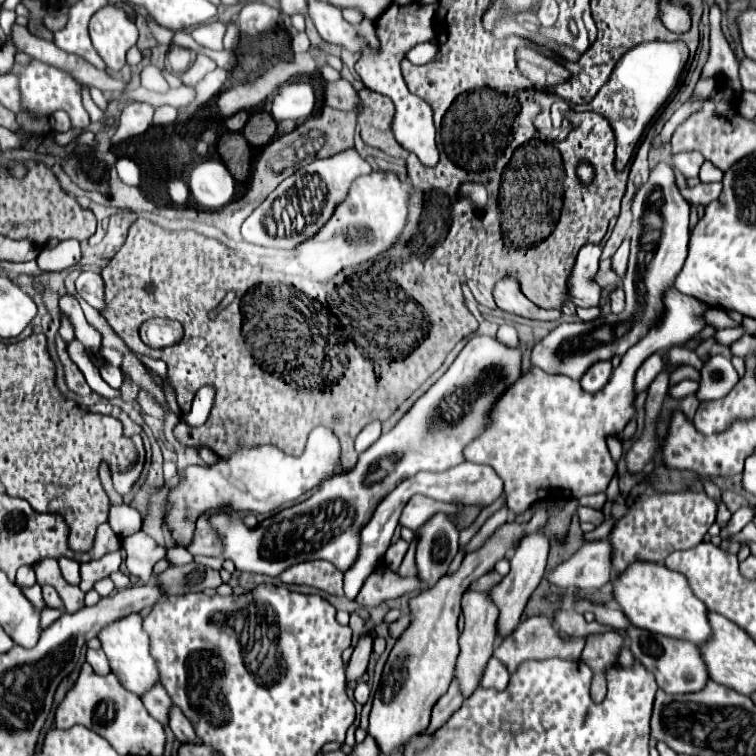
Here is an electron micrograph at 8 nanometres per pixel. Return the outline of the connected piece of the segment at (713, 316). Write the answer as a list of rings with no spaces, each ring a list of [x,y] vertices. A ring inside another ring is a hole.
[[[711,307],[709,313],[705,313],[705,319],[707,319],[709,325],[715,325],[717,329],[725,329],[725,327],[735,327],[737,325],[733,319],[727,317],[727,313],[723,309],[715,309],[715,307]]]

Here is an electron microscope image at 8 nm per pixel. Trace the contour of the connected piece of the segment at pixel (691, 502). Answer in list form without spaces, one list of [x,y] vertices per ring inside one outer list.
[[[653,491],[647,497],[637,497],[629,511],[615,521],[609,537],[613,547],[613,577],[621,575],[635,561],[663,563],[673,551],[699,545],[709,527],[715,523],[715,517],[717,501],[703,491]]]

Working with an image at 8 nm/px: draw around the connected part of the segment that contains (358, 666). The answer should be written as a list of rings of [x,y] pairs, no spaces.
[[[365,633],[359,637],[355,651],[351,655],[351,661],[347,667],[347,681],[353,681],[353,679],[357,681],[363,677],[363,673],[367,671],[367,665],[369,665],[371,651],[373,651],[373,637],[369,633]]]

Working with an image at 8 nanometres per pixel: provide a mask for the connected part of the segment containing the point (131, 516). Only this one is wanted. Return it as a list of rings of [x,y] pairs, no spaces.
[[[111,505],[111,511],[109,511],[109,525],[111,529],[121,537],[129,537],[133,533],[137,533],[141,529],[141,511],[135,509],[135,507],[129,507],[129,505]]]

